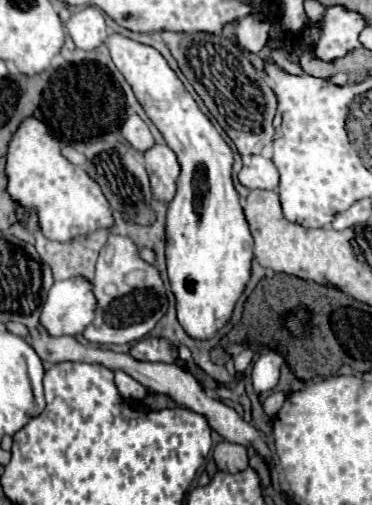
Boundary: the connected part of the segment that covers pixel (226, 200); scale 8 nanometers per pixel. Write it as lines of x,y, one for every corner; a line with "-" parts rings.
120,34
108,38
116,68
128,78
148,118
162,132
180,164
176,196
166,214
166,266
170,288
176,296
176,316
190,338
210,340
232,318
236,300
250,280
252,234
232,184
232,150
200,112
194,98
178,80
174,70
152,46
134,42

